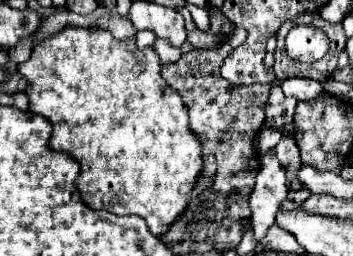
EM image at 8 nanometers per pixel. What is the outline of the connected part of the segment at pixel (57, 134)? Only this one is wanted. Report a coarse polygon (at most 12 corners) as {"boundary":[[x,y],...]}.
{"boundary":[[65,27],[19,73],[91,209],[155,237],[203,171],[151,47]]}

